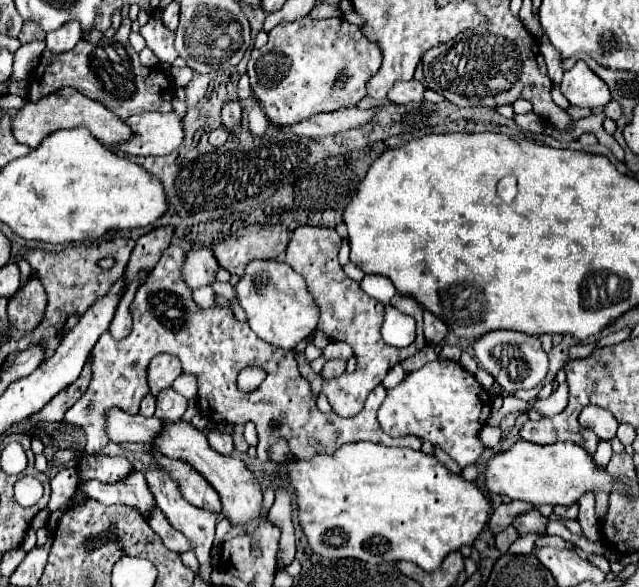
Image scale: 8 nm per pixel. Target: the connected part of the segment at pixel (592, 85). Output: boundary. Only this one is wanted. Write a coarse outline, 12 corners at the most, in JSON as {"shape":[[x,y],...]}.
{"shape":[[577,61],[561,93],[575,107],[605,107],[607,85]]}

